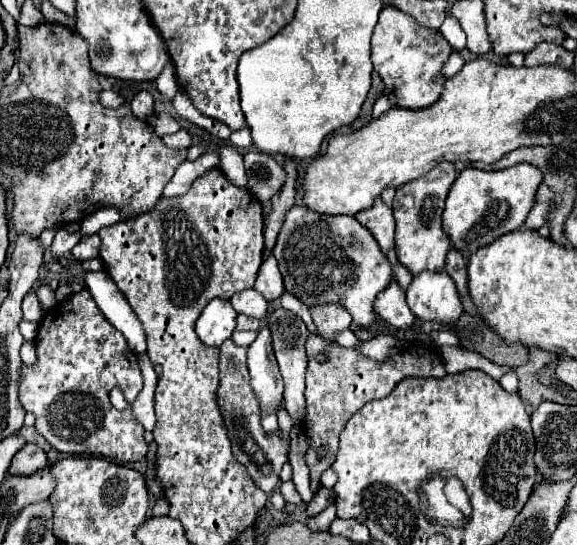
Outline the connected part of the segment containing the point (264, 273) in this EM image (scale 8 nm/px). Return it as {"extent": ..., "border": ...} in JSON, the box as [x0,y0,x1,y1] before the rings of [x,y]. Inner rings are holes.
{"extent":[254,254,284,300],"border":[[[272,254],[264,256],[262,266],[258,270],[254,288],[266,298],[266,300],[274,300],[284,292],[284,284],[282,284],[282,276],[278,272],[278,264],[274,260]]]}

